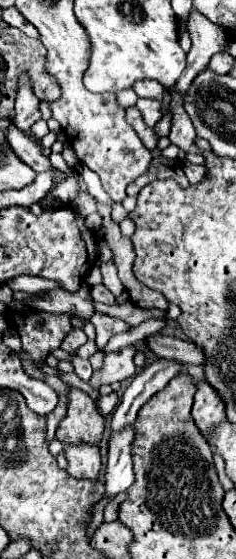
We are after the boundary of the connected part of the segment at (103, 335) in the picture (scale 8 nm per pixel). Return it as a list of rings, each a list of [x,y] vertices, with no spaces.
[[[94,312],[91,317],[91,324],[95,326],[95,330],[97,330],[97,346],[103,350],[103,346],[109,342],[109,338],[113,336],[113,334],[119,334],[119,332],[125,332],[125,330],[129,330],[129,324],[125,324],[123,320],[118,318],[107,316],[100,312]]]

